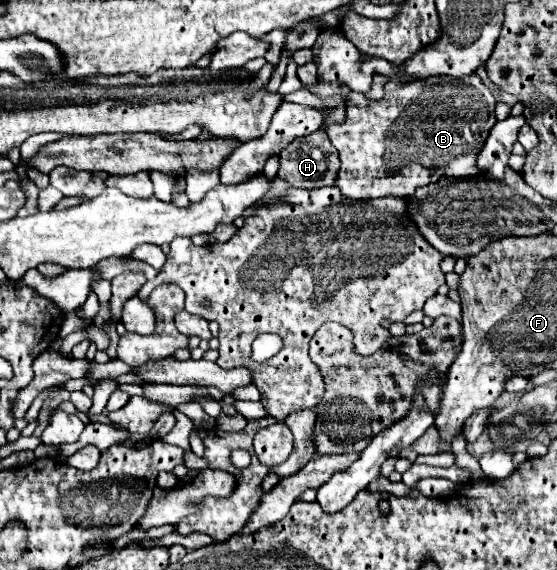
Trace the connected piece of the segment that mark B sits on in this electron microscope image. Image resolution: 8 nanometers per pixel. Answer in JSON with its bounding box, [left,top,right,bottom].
[328,74,496,200]

